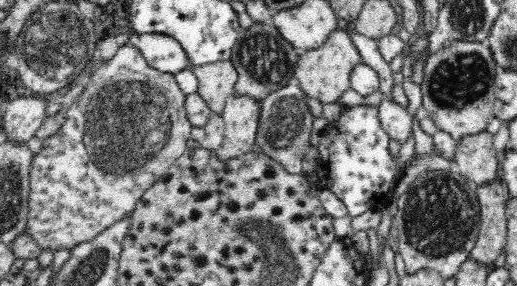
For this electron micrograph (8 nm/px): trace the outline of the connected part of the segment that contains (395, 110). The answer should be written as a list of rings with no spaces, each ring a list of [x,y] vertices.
[[[384,97],[378,106],[378,116],[390,139],[403,145],[413,136],[412,115],[396,101]]]

